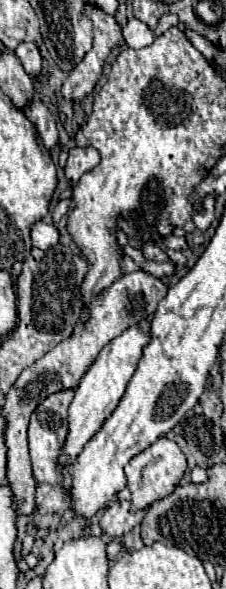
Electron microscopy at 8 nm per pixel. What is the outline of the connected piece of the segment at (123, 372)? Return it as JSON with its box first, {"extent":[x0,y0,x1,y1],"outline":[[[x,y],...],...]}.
{"extent":[61,325,151,465],"outline":[[[133,325],[133,327],[125,329],[119,337],[115,337],[111,343],[107,343],[99,351],[97,359],[91,363],[91,367],[83,375],[81,383],[77,385],[75,397],[69,405],[69,435],[67,435],[67,441],[65,441],[65,447],[63,447],[63,457],[61,457],[63,463],[73,465],[73,461],[81,453],[83,445],[101,429],[103,421],[113,413],[113,409],[117,407],[119,399],[125,393],[129,379],[133,377],[133,373],[137,369],[143,347],[149,341],[151,341],[149,331],[141,329],[139,325]]]}

